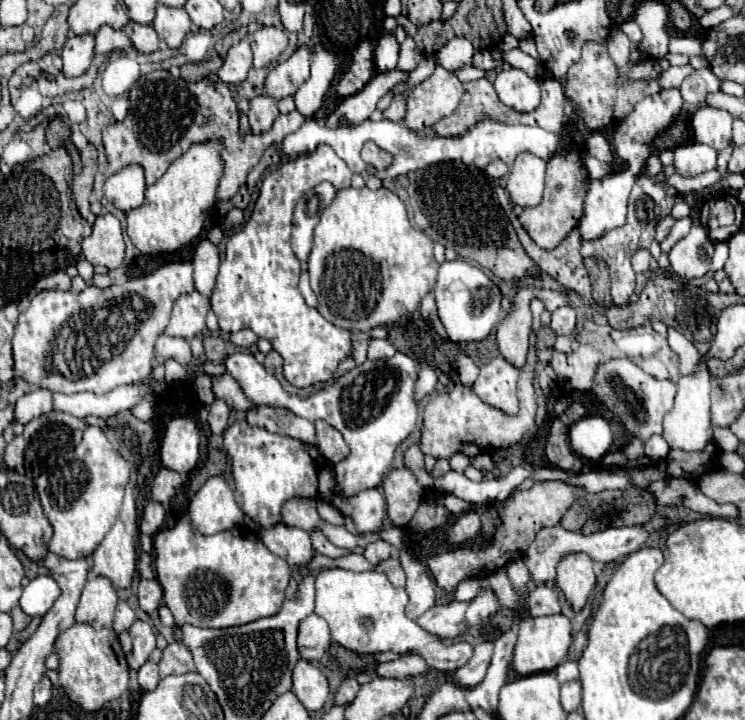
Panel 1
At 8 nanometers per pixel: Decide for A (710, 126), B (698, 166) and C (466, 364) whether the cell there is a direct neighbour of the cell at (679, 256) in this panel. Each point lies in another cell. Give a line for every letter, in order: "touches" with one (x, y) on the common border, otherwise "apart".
A: apart
B: apart
C: apart

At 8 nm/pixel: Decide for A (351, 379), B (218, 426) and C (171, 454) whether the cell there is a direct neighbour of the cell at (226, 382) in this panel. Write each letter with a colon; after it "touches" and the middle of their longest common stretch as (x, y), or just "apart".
A: touches (240, 387)
B: touches (224, 402)
C: apart

